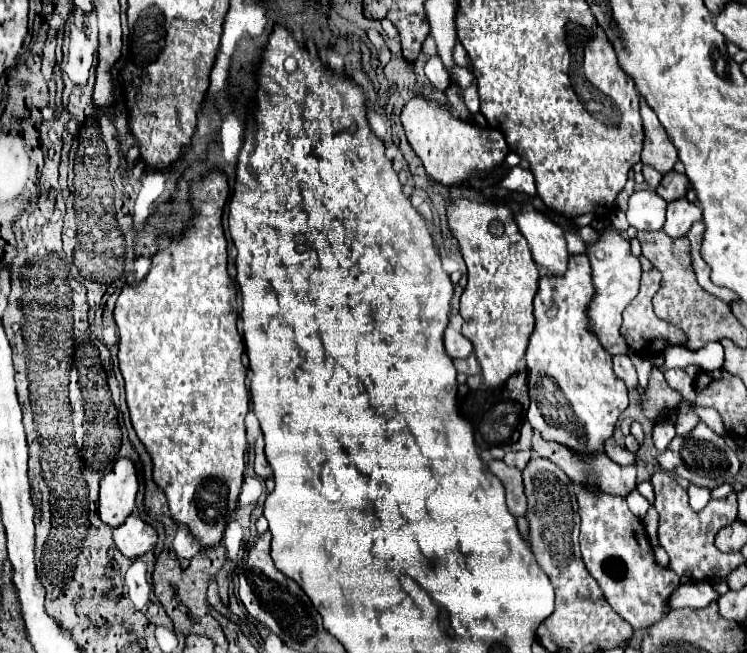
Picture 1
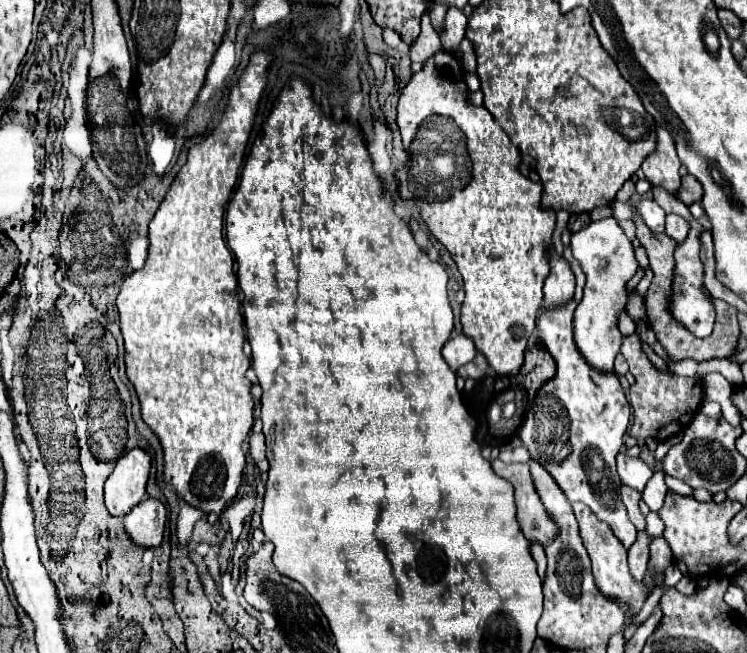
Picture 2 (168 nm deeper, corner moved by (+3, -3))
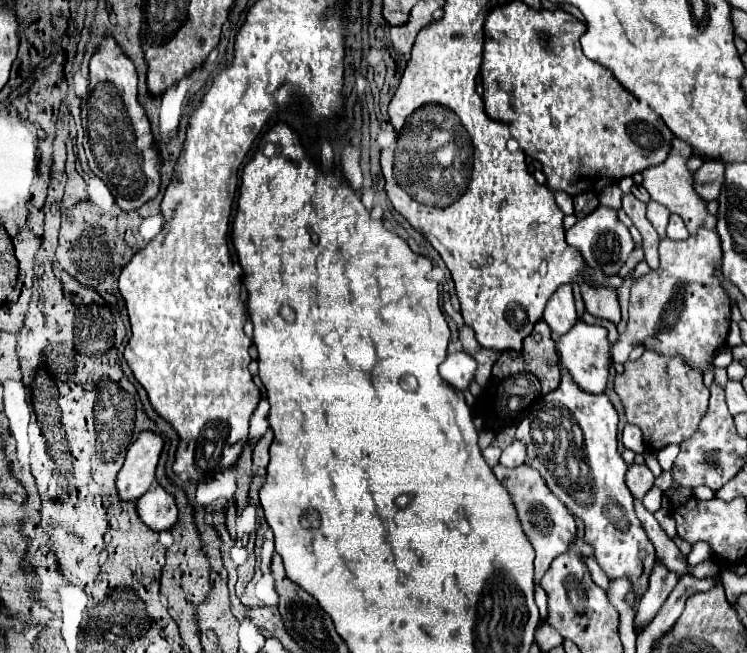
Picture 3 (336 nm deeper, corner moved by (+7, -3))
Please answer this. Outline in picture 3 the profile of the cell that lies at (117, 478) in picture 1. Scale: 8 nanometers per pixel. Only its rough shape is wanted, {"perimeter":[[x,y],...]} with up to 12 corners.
{"perimeter":[[144,430],[118,474],[122,500],[154,482],[164,440]]}

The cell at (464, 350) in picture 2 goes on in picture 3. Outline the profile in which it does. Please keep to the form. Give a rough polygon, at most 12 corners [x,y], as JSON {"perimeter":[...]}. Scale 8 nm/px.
{"perimeter":[[464,352],[448,354],[440,376],[456,390],[468,390],[478,364]]}

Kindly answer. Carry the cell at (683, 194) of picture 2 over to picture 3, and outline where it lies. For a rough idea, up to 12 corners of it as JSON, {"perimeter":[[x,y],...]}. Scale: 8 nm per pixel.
{"perimeter":[[704,162],[696,172],[698,194],[716,200],[724,184],[724,162]]}

